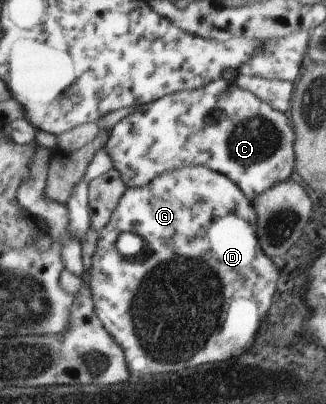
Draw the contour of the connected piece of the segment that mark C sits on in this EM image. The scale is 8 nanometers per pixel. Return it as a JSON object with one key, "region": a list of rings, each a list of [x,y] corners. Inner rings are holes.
{"region":[[[221,79],[210,81],[201,89],[172,93],[142,105],[114,125],[104,149],[112,157],[114,169],[127,188],[144,187],[170,169],[200,165],[228,177],[252,202],[274,183],[290,179],[295,169],[294,141],[295,134],[287,114],[277,111],[254,93],[240,89],[235,80]]]}

